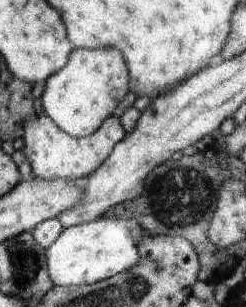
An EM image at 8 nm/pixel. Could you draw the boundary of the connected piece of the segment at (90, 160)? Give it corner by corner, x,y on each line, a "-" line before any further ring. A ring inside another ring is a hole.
113,114
93,135
79,139
61,131
47,115
41,115
41,117
34,115
31,119
27,119
23,130
23,141
25,142
23,151
34,176
43,179
43,181
51,181
51,179
69,181
69,179
88,178
107,160
115,145
123,141
127,135
121,126
120,119
114,117

